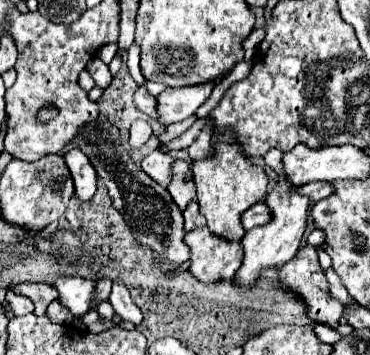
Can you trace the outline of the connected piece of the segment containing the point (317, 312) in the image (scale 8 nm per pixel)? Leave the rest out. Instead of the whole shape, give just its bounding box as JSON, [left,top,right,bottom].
[278,246,342,328]

